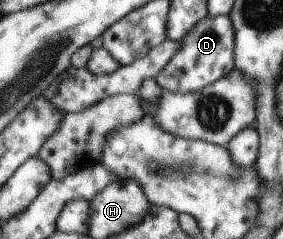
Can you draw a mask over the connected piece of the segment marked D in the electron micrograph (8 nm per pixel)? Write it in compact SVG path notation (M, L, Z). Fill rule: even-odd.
M229 16L204 17L179 40L179 49L155 81L160 88L183 93L198 92L227 77L234 70L234 29Z

